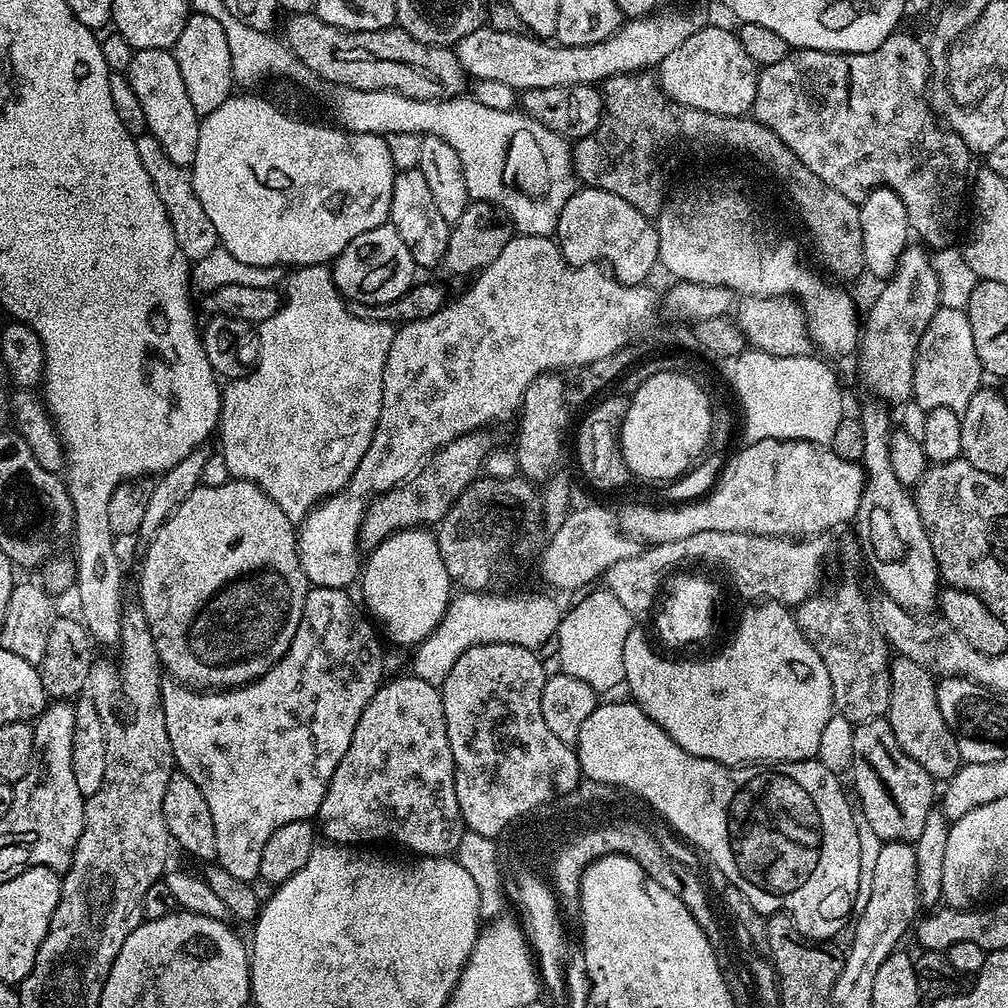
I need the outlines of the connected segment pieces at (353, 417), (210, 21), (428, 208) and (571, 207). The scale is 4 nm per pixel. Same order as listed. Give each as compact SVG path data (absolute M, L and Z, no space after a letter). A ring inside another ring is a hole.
M305 264L289 271L282 284L282 296L283 300L278 311L270 318L263 320L258 326L260 361L257 362L256 369L253 372L251 369L239 380L233 380L223 385L220 398L220 422L218 425L220 446L218 446L218 452L225 456L232 478L254 482L272 499L274 506L278 506L278 510L282 510L282 514L286 514L286 518L299 522L305 520L309 512L321 500L326 500L334 493L341 492L348 485L354 470L358 470L358 462L362 462L362 454L366 454L366 450L370 446L370 438L374 438L374 430L378 426L378 414L382 410L382 378L386 370L386 354L390 354L390 342L394 328L387 320L379 318L363 320L352 313L346 307L344 297L336 289L336 284L332 280L332 270L328 264Z
M206 14L189 15L186 26L182 26L182 34L178 34L174 55L178 71L182 74L182 82L186 85L186 94L201 118L218 110L218 106L222 106L222 102L233 95L230 46L226 43L226 33L222 31L218 18L206 18Z
M419 167L397 171L388 215L394 230L398 230L398 234L402 237L402 242L406 242L406 250L410 250L410 258L416 264L417 269L432 268L435 264L437 267L443 261L452 229L446 222L446 218L442 218L438 206L434 206L430 185L427 184Z
M584 186L573 192L566 206L562 206L562 214L558 214L554 239L568 264L585 268L587 264L603 262L611 275L624 284L643 284L658 268L660 255L655 223L630 206L626 198L618 198L618 194L606 190Z

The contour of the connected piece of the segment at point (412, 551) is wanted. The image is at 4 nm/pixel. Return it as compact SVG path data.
M427 529L395 532L371 549L369 556L360 578L365 609L384 626L394 643L409 647L419 644L440 624L452 597L452 581L435 535Z

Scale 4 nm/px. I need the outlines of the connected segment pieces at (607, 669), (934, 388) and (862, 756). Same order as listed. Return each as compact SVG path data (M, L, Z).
M600 590L600 592L589 591L587 594L589 596L584 596L572 609L565 611L560 618L560 628L556 631L554 637L554 645L560 651L560 668L559 671L563 675L569 676L570 678L578 678L578 682L586 682L586 686L590 686L596 693L604 694L608 692L611 688L621 687L624 684L624 663L622 662L622 650L626 650L626 638L630 634L630 630L634 626L634 617L628 613L626 606L622 606L622 602L618 602L618 598L614 598L614 594L610 594L607 590Z
M939 308L918 342L912 400L926 412L939 408L964 412L970 398L974 398L976 391L982 387L980 376L982 369L978 350L974 350L974 333L970 330L967 311L963 308Z
M888 719L867 720L856 725L851 776L852 784L856 787L858 811L866 814L866 822L870 822L871 829L874 830L874 834L878 834L882 842L893 840L914 842L918 834L922 834L923 828L926 827L926 818L934 810L934 792L932 796L934 781L930 774L926 774L926 770L922 770L922 766L918 766L918 762L914 762L914 758L910 758L910 754L902 750L902 746L898 746L898 738L894 738L894 730L890 730Z

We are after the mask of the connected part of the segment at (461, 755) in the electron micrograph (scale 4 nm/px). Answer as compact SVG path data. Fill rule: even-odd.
M476 644L458 662L442 686L446 734L454 754L456 793L463 827L480 835L500 838L507 824L515 825L534 809L575 790L582 780L580 760L571 744L550 734L542 718L544 664L531 648L513 644Z

